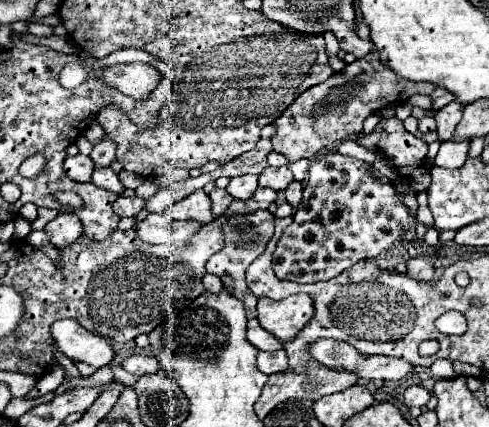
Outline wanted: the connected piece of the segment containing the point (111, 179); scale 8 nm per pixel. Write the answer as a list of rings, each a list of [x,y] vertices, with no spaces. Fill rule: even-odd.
[[[99,168],[99,170],[95,170],[91,182],[95,182],[97,186],[101,186],[105,190],[115,192],[115,194],[123,194],[125,192],[125,186],[121,184],[119,176],[111,168]]]

